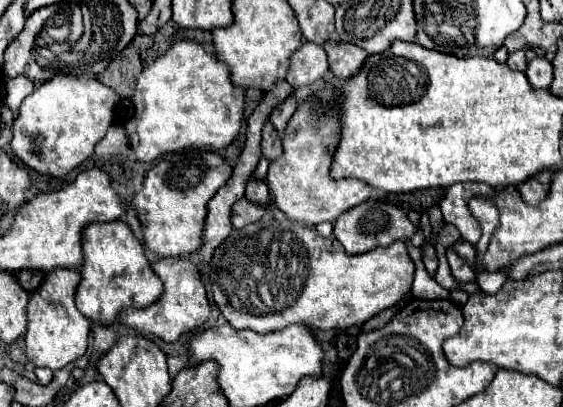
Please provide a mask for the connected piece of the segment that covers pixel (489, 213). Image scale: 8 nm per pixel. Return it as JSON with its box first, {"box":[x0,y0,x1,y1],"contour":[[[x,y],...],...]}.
{"box":[471,199,499,255],"contour":[[[475,199],[471,203],[471,215],[479,221],[481,231],[483,231],[483,235],[481,235],[479,243],[477,243],[477,253],[483,255],[487,251],[491,233],[497,229],[499,211],[497,211],[497,207],[495,207],[495,203],[491,199]]]}

